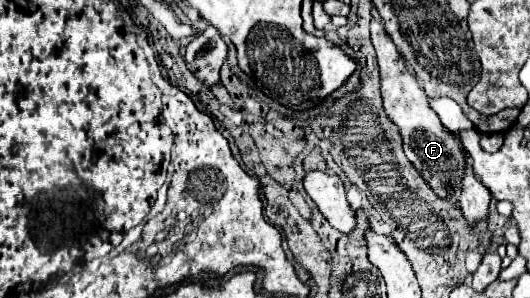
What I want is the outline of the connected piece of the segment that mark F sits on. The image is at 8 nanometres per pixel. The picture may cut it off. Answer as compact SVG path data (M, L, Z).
M377 18L371 20L371 40L377 52L379 70L381 70L383 108L385 108L385 114L393 120L393 124L399 128L399 134L403 140L403 152L407 160L415 166L415 170L421 174L421 178L431 186L431 190L439 198L459 200L459 180L463 180L463 164L467 160L459 134L449 132L441 124L439 116L429 108L429 98L425 90L417 84L417 78L409 72L393 40L387 36L383 24Z

